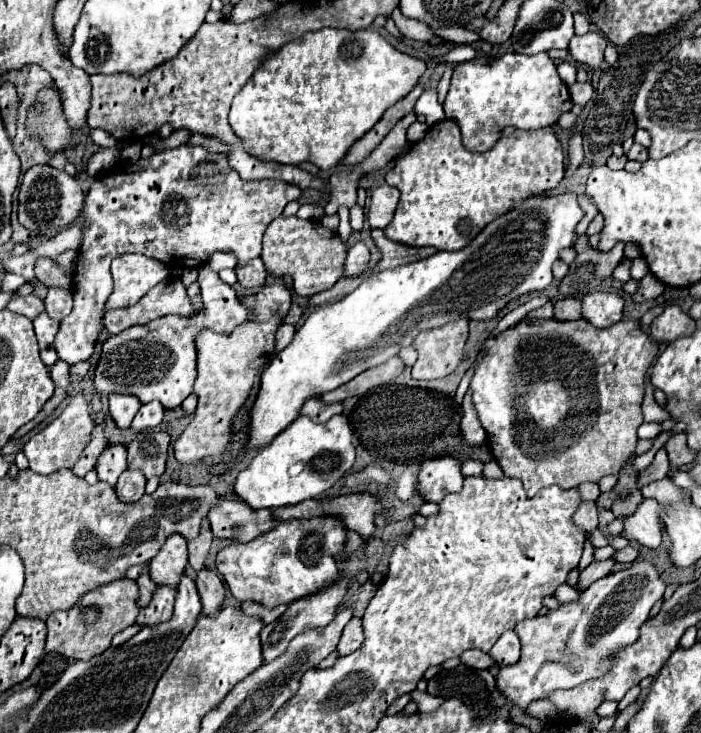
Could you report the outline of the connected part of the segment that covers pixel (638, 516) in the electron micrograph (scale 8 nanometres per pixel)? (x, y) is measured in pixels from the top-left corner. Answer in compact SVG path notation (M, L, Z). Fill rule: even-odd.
M642 499L642 503L636 507L632 515L622 517L624 523L622 537L628 541L636 541L648 549L656 549L664 533L664 521L662 521L664 511L666 507L662 507L658 501Z

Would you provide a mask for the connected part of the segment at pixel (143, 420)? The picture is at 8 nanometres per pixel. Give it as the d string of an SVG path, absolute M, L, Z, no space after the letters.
M150 401L146 405L142 405L130 425L132 431L144 431L144 429L152 429L156 425L162 423L162 415L164 415L164 407L160 401Z

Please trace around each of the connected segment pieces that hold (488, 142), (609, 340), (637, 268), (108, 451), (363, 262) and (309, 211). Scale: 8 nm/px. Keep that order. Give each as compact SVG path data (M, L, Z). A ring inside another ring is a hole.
M506 53L488 65L472 61L458 63L444 101L446 117L460 125L464 145L472 151L490 149L498 141L500 129L508 125L518 129L540 129L554 125L558 115L570 111L570 107L568 87L558 77L554 61L548 53L538 53L532 57Z
M624 317L620 323L616 323L612 327L606 327L606 329L598 329L584 319L578 319L578 321L558 321L558 319L528 321L528 319L522 319L514 327L508 327L506 331L502 331L500 335L488 337L484 341L484 347L480 349L476 361L474 361L474 375L470 379L468 391L470 391L472 403L478 411L478 419L488 433L490 451L492 451L494 459L498 461L498 465L502 467L504 475L522 479L528 495L536 495L540 489L544 489L548 485L558 485L562 489L572 489L572 487L576 487L584 481L598 483L604 475L614 475L614 473L618 475L618 471L624 467L624 463L630 459L630 455L634 455L634 447L636 447L636 441L638 441L636 429L644 421L642 411L640 411L640 405L642 405L642 399L644 399L644 377L646 377L648 367L654 363L656 355L658 355L658 343L654 339L650 341L650 337L642 331L640 319L632 319L632 317ZM574 405L590 405L590 429L586 429L582 433L574 429L578 417L582 415L580 411L576 411Z
M638 257L632 260L631 265L631 277L637 281L641 280L647 273L649 273L649 267L647 269L647 262L643 257Z
M120 443L108 445L96 463L96 473L98 473L100 481L116 485L116 481L124 469L126 469L126 447Z
M360 241L360 243L356 243L354 247L350 247L350 251L348 251L348 259L346 259L346 277L350 277L350 275L360 275L366 267L368 267L368 263L370 263L370 251L368 251L368 247Z
M313 204L302 205L296 213L296 216L301 219L313 219L320 220L324 216L324 210Z

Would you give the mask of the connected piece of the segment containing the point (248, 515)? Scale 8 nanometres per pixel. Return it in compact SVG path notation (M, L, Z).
M228 495L218 497L218 505L210 509L208 521L214 537L250 541L258 533L272 529L276 523L272 521L270 509L250 509L242 501L234 501Z

